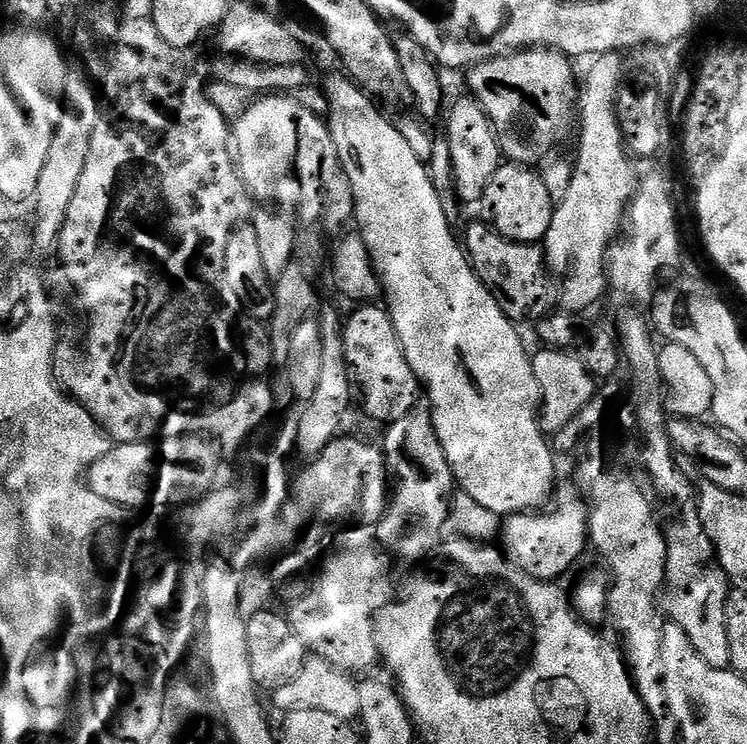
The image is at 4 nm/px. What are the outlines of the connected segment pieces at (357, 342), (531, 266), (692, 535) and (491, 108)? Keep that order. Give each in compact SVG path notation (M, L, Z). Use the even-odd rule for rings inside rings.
M360 306L355 310L357 312L346 320L344 353L358 385L359 399L360 396L364 399L365 414L381 426L387 426L398 422L398 418L410 414L410 410L416 407L416 395L421 395L422 385L414 370L410 370L410 362L406 362L404 347L394 330L387 307Z
M487 222L472 224L462 232L462 247L478 278L494 294L498 306L514 322L539 321L558 304L558 280L548 269L544 250L540 244L523 244L498 234Z
M695 511L688 512L677 524L667 525L668 557L666 558L666 612L671 623L682 626L694 650L710 666L728 668L730 642L726 639L726 598L730 591L728 575L716 559L712 540L704 532L704 523Z
M525 48L467 69L467 91L490 118L505 161L539 165L555 144L567 138L571 128L573 131L578 116L578 76L576 80L572 64L569 57L554 48Z

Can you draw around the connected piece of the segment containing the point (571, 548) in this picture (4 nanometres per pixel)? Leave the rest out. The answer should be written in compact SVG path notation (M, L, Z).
M579 487L562 488L555 493L554 503L547 510L517 512L502 524L504 555L534 580L559 581L559 576L566 575L575 566L584 547L587 549L590 544L587 499Z

